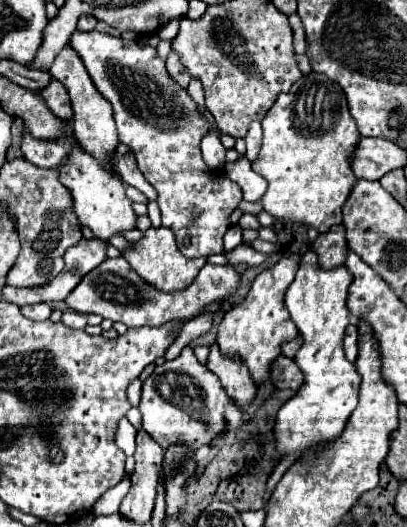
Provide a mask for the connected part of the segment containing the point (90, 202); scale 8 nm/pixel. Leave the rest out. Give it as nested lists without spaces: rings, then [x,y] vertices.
[[[78,144],[72,148],[62,166],[60,182],[70,190],[74,198],[74,212],[80,224],[88,226],[98,240],[108,242],[112,236],[122,236],[124,232],[136,228],[136,214],[132,210],[132,202],[124,194],[124,184],[108,170],[98,166],[98,162]]]

